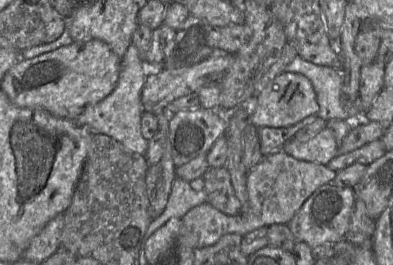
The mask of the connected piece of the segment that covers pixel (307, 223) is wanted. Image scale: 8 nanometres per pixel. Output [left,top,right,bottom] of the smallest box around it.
[287,183,356,248]

